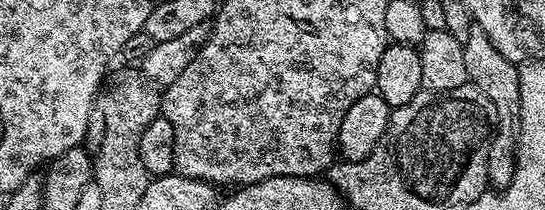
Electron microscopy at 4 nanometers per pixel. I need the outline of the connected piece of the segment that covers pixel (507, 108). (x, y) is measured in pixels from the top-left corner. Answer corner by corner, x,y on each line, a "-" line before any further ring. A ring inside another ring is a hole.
472,25
469,38
463,43
465,52
465,72
470,85
481,88
485,96
489,96
489,104
495,118
495,135
487,146
487,178
496,191
509,188
515,171
515,148
521,132
521,84
519,83
519,66
511,62
497,48
493,48
493,40
485,36
480,26

